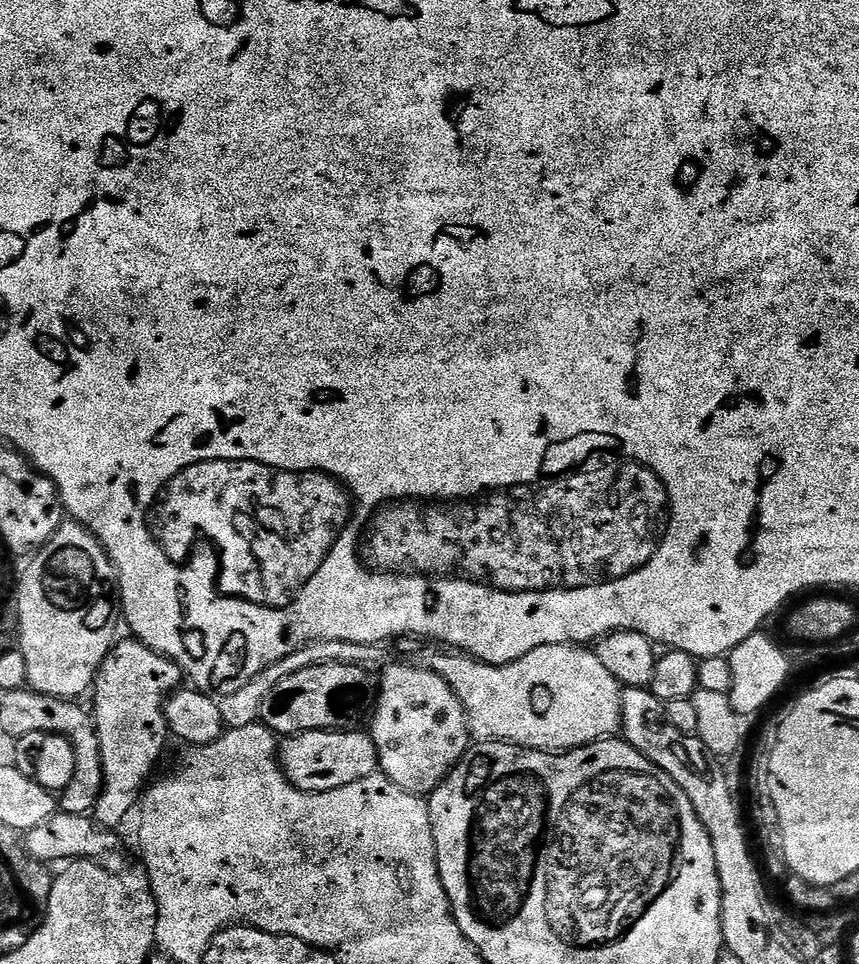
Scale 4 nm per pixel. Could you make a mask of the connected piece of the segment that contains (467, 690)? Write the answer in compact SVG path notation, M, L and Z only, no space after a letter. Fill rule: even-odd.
M579 644L538 646L538 650L530 650L530 654L509 664L483 664L467 654L436 651L440 652L416 652L410 656L411 663L436 672L455 689L468 715L468 731L473 741L503 740L505 744L517 744L519 748L538 748L549 754L559 754L595 740L615 737L621 731L622 686L614 674L602 666L591 647Z

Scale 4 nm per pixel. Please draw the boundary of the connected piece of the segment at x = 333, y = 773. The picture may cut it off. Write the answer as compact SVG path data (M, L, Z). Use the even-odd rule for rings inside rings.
M310 730L285 739L279 747L278 755L280 767L288 775L289 782L303 792L325 792L377 775L380 772L380 751L371 735L367 731L348 731L352 730Z

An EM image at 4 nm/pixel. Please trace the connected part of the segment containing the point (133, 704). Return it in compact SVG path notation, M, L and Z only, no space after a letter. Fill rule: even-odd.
M121 639L108 653L94 685L94 719L104 771L104 788L96 799L94 819L113 830L119 829L119 824L137 811L142 793L153 779L152 771L170 741L168 718L164 713L166 698L182 684L180 665L146 647L141 640L127 639Z

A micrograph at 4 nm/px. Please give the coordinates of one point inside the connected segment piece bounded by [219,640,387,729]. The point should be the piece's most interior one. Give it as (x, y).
(243, 707)

